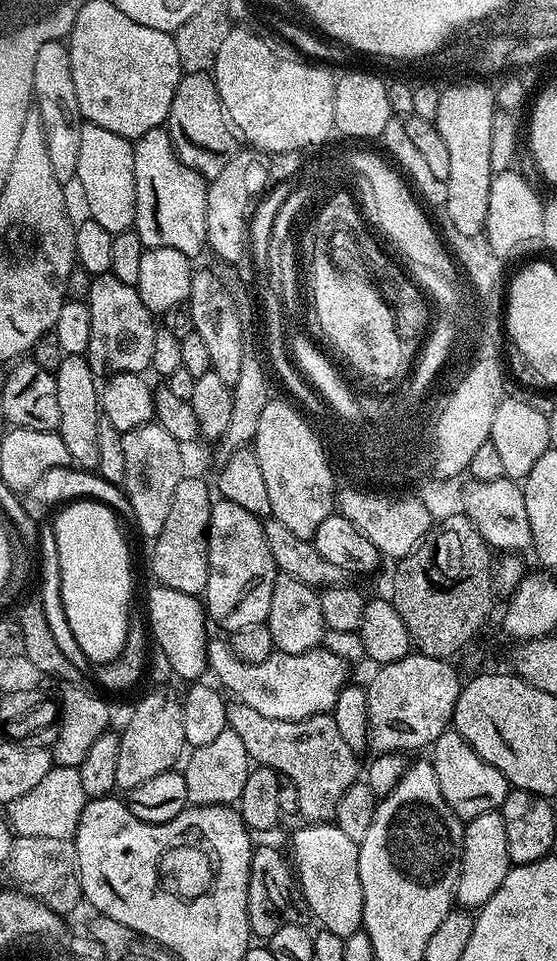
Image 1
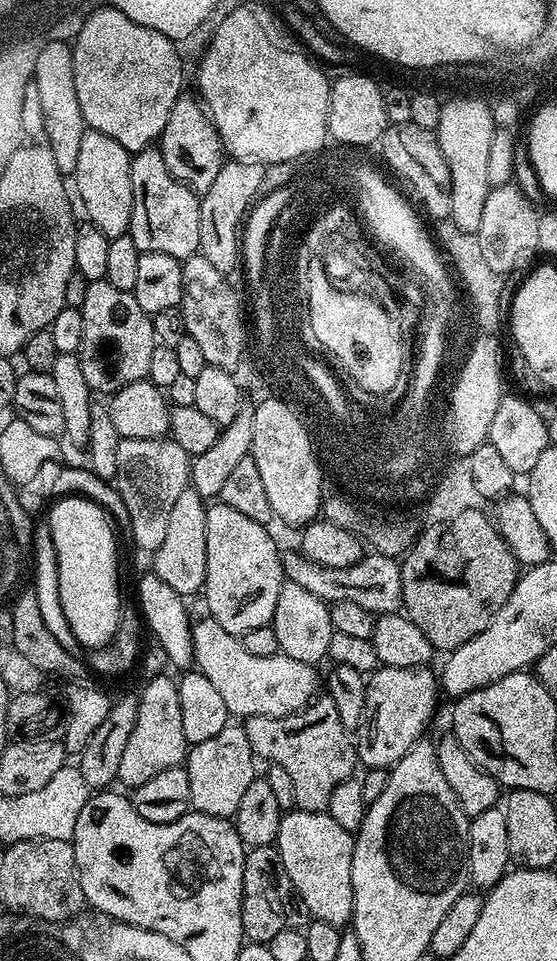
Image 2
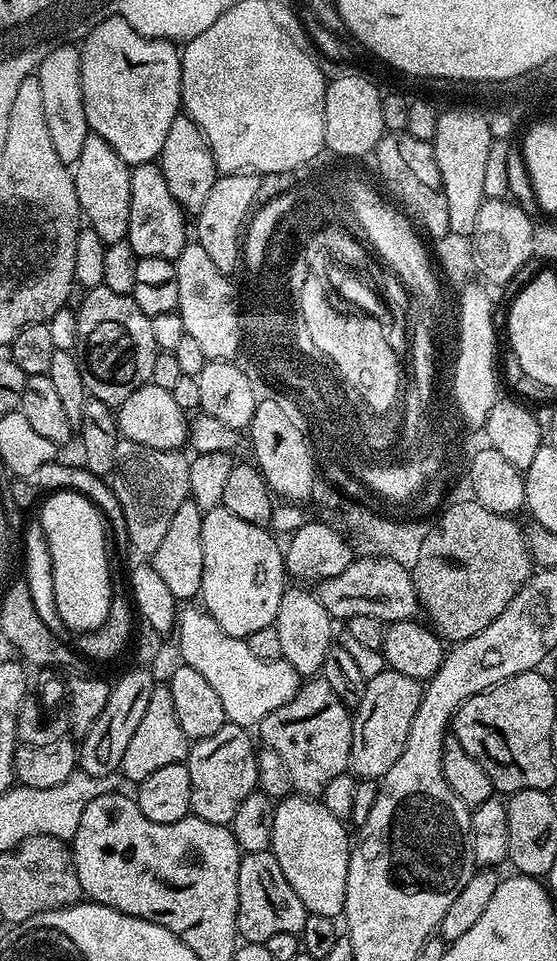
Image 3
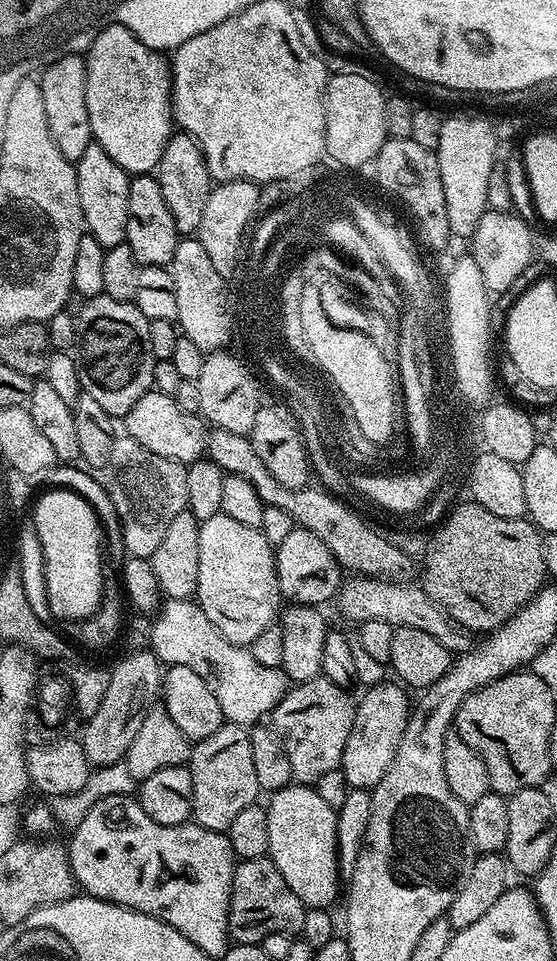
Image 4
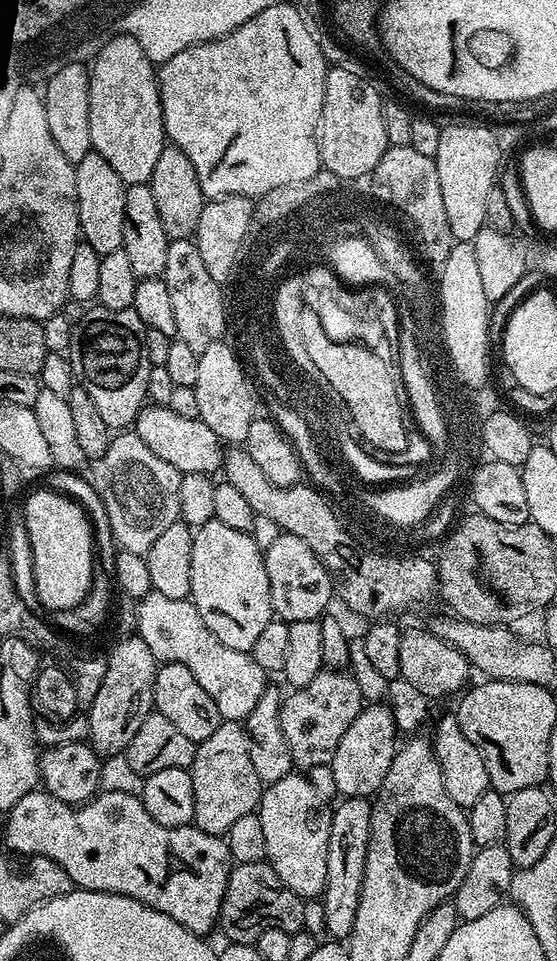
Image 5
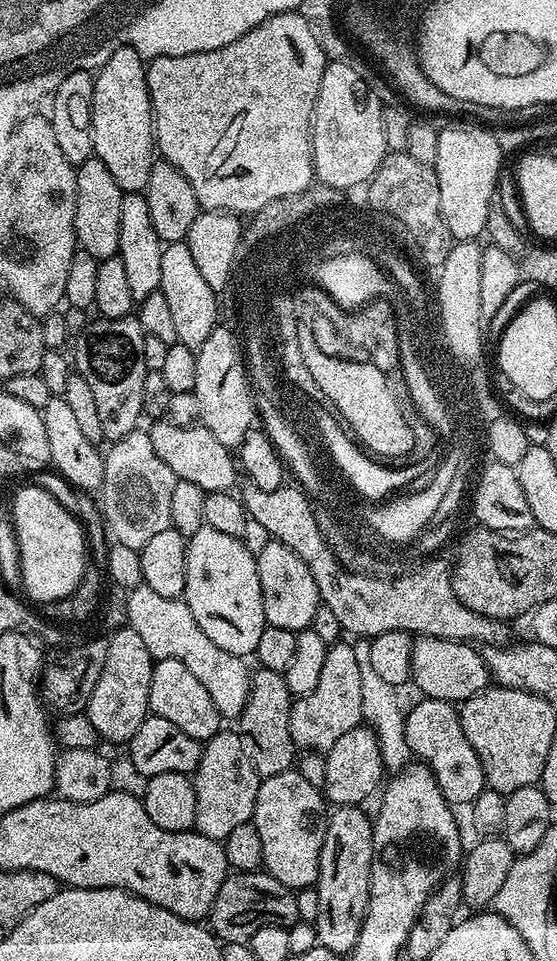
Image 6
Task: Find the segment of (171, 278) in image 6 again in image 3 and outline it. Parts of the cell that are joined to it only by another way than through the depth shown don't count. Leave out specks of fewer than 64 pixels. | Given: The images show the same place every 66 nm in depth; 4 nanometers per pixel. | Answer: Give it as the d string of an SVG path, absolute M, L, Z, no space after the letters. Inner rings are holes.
M195 242L185 244L182 251L177 254L174 261L176 266L176 281L178 282L178 302L176 311L182 318L184 335L194 338L202 350L205 361L227 360L229 362L237 359L237 352L240 348L239 308L237 306L224 306L218 310L206 310L204 304L198 304L194 300L194 282L212 282L221 280L218 268L206 255L206 250Z

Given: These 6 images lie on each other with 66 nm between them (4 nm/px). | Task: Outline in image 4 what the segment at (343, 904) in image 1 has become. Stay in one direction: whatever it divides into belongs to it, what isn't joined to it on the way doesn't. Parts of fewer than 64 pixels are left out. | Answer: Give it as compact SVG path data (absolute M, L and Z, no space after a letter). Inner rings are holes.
M299 782L271 793L269 800L272 801L266 804L270 826L268 859L278 866L278 874L286 878L286 886L298 894L305 909L331 909L336 894L342 890L342 872L336 852L337 809L326 806L326 801L318 798L315 787Z

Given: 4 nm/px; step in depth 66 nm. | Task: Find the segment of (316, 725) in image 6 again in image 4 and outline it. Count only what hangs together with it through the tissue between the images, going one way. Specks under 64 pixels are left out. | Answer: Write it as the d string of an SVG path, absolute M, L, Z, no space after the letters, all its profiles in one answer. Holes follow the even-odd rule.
M321 674L289 687L272 709L270 727L284 747L286 758L290 758L292 775L299 783L315 786L322 774L339 769L346 738L350 738L350 726L354 726L357 701L352 700L352 694Z

